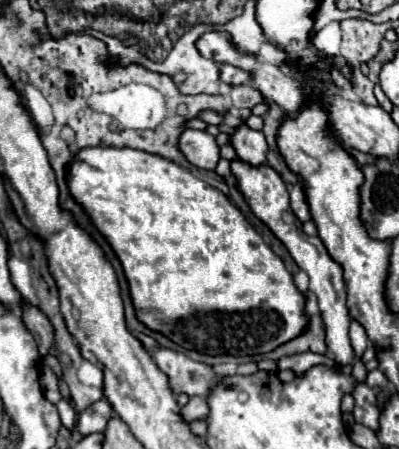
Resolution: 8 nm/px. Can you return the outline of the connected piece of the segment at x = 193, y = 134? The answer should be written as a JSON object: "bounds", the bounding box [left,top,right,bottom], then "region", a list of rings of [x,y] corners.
{"bounds":[180,130,220,170],"region":[[[184,130],[180,136],[180,150],[190,164],[202,170],[216,170],[220,160],[220,146],[216,144],[216,138],[202,130]]]}

